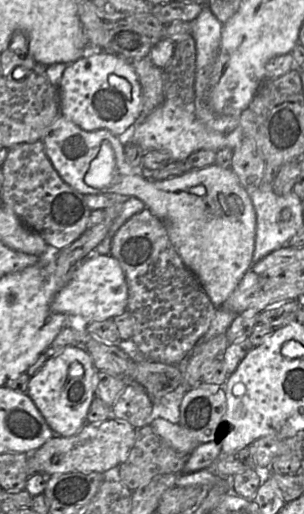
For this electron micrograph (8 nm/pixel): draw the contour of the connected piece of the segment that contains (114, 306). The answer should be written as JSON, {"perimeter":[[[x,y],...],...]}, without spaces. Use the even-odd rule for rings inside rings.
{"perimeter":[[[92,254],[73,270],[70,280],[54,297],[51,309],[68,316],[83,316],[89,322],[101,322],[124,313],[127,303],[128,287],[119,261],[110,254]]]}

